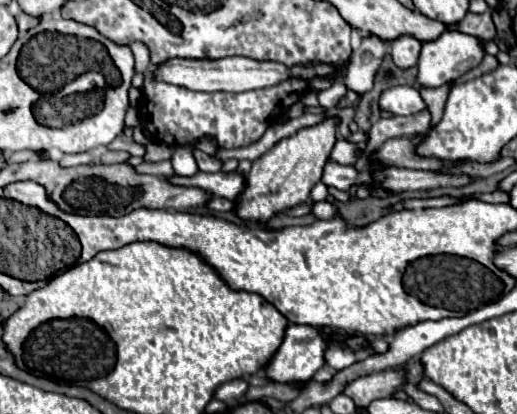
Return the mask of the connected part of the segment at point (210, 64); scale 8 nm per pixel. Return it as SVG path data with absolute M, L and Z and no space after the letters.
M227 57L227 59L169 59L155 69L155 79L187 87L193 91L253 91L263 87L273 87L275 83L283 83L291 75L299 75L299 79L311 79L311 75L323 75L323 71L331 71L331 67L287 67L275 61L255 61L247 57Z

